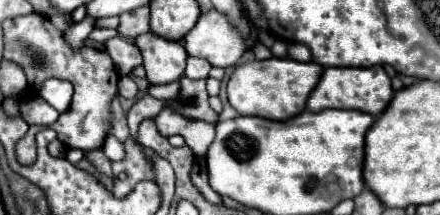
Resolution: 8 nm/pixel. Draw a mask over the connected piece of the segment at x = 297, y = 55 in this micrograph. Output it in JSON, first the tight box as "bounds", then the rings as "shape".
{"bounds":[287,43,311,61],"shape":[[[289,43],[287,53],[289,53],[289,57],[293,57],[295,61],[309,61],[309,59],[311,59],[309,49],[307,49],[305,45],[301,45],[301,43]]]}

